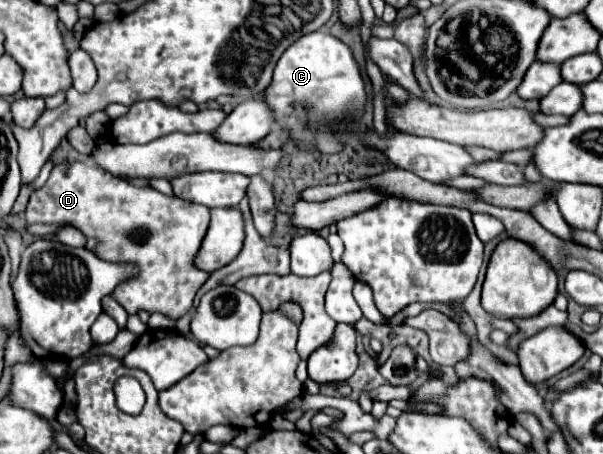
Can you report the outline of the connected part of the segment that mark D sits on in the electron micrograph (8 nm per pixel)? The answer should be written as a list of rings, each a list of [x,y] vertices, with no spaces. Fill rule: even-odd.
[[[92,161],[72,163],[72,165],[54,165],[46,185],[32,193],[30,203],[26,207],[26,221],[74,225],[86,237],[94,237],[100,241],[98,247],[94,249],[98,257],[114,263],[138,265],[138,277],[132,277],[130,281],[122,281],[122,285],[118,285],[118,289],[114,289],[112,293],[128,313],[138,313],[140,309],[146,309],[150,313],[160,311],[172,319],[180,319],[190,311],[196,291],[208,279],[208,273],[194,269],[192,259],[206,235],[206,229],[210,223],[210,209],[178,197],[168,197],[152,187],[130,185],[128,181],[112,177]]]

